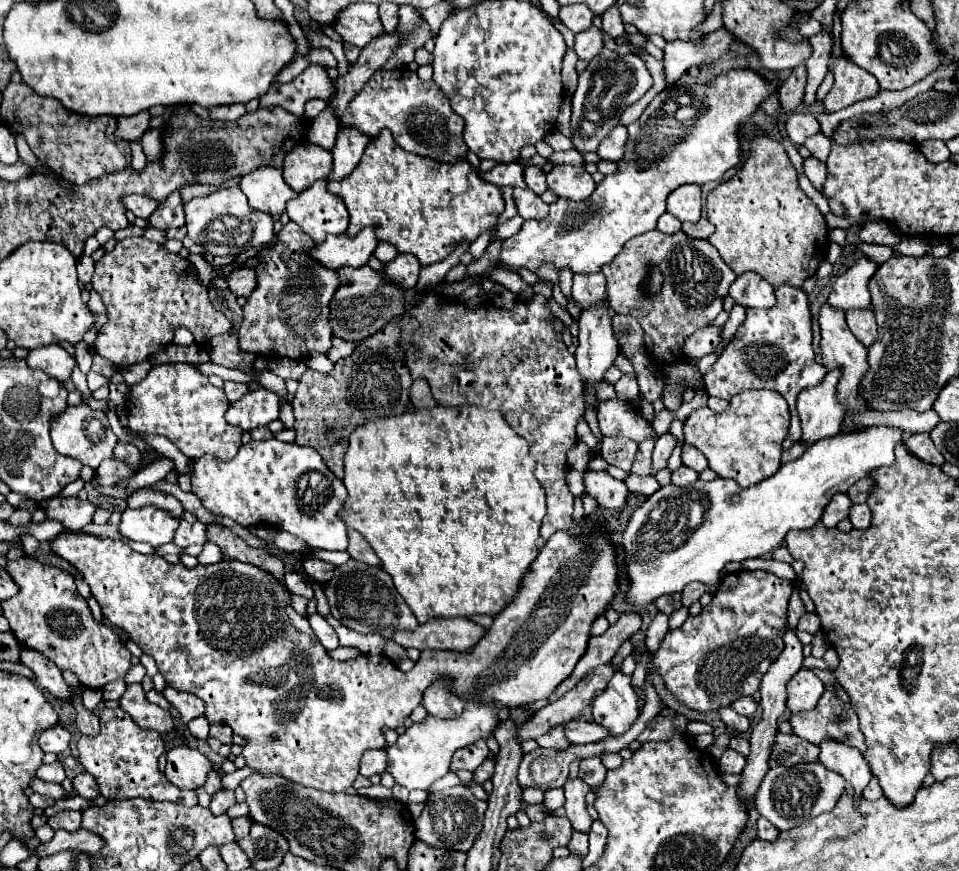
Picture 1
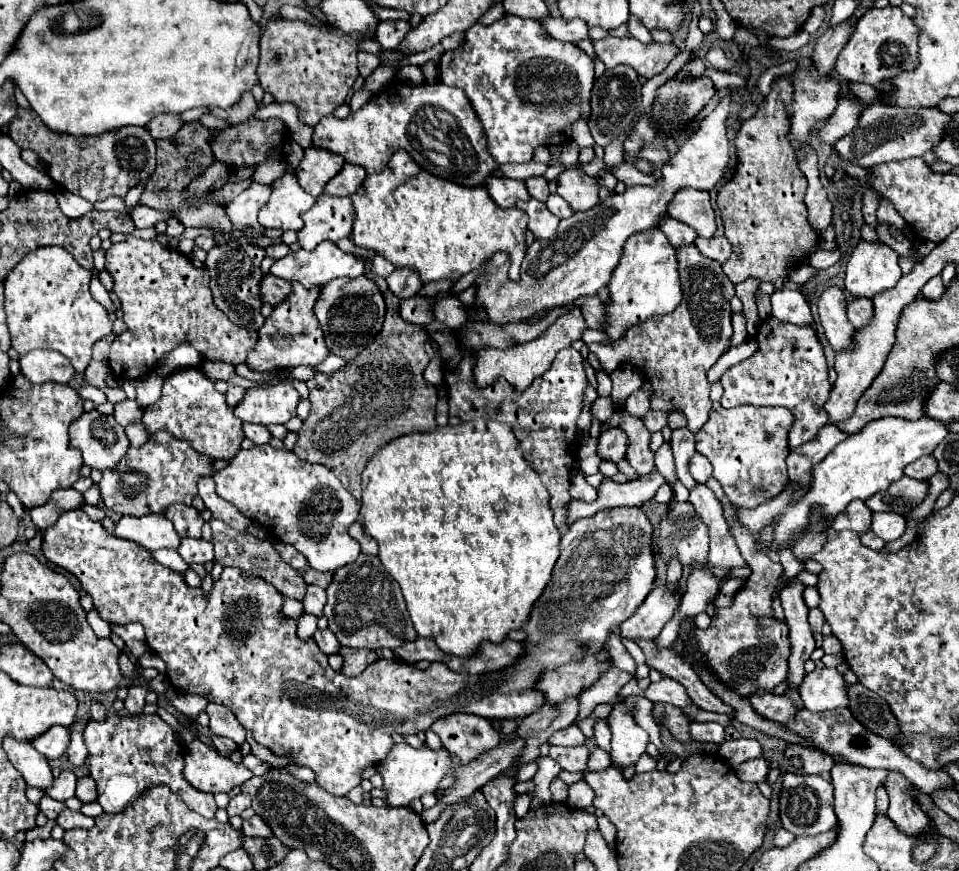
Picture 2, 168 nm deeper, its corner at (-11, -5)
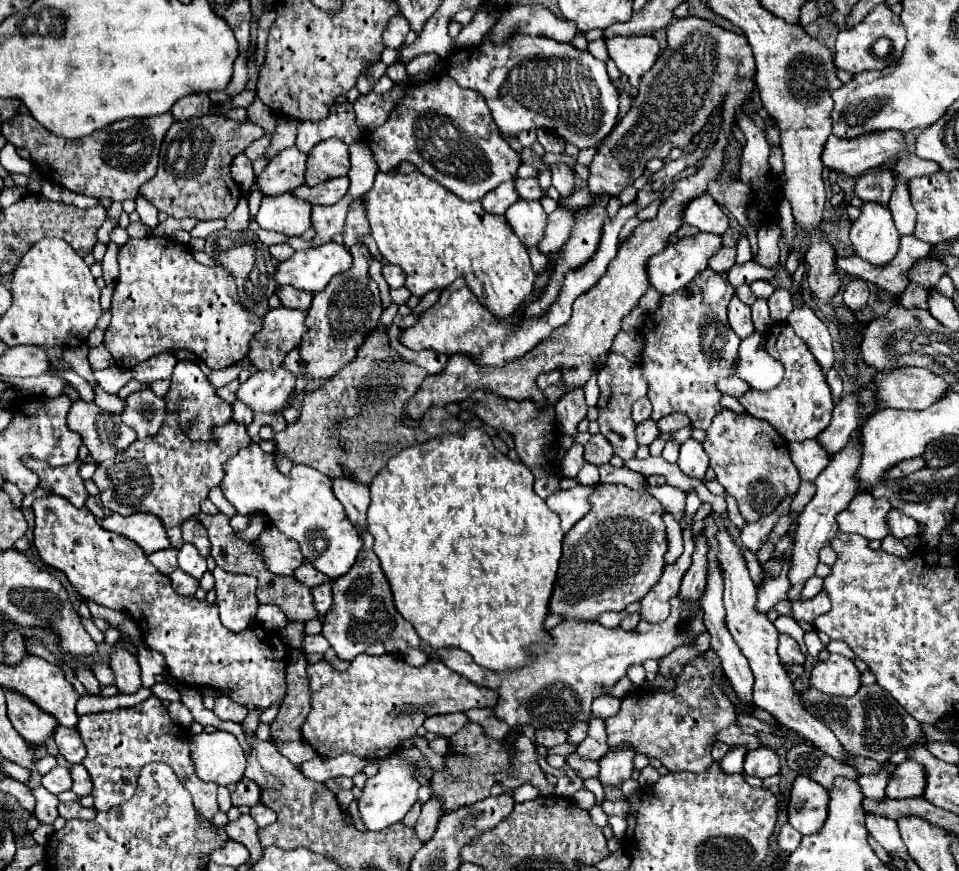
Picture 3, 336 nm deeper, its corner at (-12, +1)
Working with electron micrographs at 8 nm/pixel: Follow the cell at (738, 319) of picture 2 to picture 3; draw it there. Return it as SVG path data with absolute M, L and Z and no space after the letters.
M732 296L730 298L730 304L728 304L728 322L732 326L732 330L736 332L736 336L740 340L744 340L746 336L750 336L754 332L754 324L752 324L752 318L750 318L750 306L740 302L738 296Z

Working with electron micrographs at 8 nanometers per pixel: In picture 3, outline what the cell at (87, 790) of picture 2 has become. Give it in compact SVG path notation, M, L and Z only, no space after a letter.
M74 764L74 766L70 768L70 774L72 774L72 788L70 788L70 790L72 790L78 798L90 794L90 790L92 790L92 780L90 780L90 774L86 772L86 768L84 768L82 764Z

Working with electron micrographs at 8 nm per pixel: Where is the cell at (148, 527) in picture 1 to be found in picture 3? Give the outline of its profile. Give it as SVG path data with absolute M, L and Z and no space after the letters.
M110 514L108 518L100 520L100 526L104 530L130 538L144 550L144 554L152 554L156 550L164 550L170 546L166 530L162 522L156 520L154 514L130 514L130 516Z

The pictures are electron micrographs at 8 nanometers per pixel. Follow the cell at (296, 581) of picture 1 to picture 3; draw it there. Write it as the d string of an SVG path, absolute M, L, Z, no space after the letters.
M326 582L322 586L316 586L316 590L312 590L314 594L314 606L318 610L320 616L324 616L328 612L328 608L332 606L332 584Z

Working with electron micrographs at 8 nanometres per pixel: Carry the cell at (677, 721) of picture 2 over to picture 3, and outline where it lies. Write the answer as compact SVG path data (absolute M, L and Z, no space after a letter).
M710 648L700 658L694 658L688 662L682 672L676 676L676 686L668 692L664 690L634 690L622 700L622 708L616 716L610 716L606 720L606 732L608 732L608 746L610 748L632 748L634 754L644 754L648 758L658 758L664 768L670 772L678 770L692 770L692 772L704 772L714 762L710 752L712 744L716 744L716 734L736 722L736 708L732 700L724 694L724 682L726 674L720 666L720 658Z

